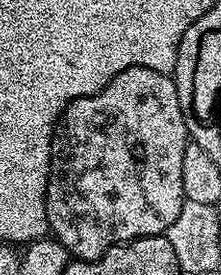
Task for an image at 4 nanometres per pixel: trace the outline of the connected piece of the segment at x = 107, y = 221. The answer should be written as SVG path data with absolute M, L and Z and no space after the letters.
M129 67L99 92L72 101L63 110L52 138L51 173L47 176L47 226L75 259L99 259L118 243L162 235L178 217L184 202L181 160L189 142L181 101L170 74Z

